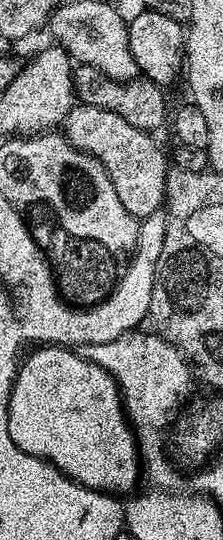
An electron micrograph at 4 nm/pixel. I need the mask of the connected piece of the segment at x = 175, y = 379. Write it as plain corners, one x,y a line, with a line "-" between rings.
132,331
125,335
117,335
117,339
109,339
109,343
76,345
73,352
109,371
118,383
119,396
123,398
125,412
131,424
139,421
139,425
143,425
143,433
151,433
151,437
143,437
143,443
140,445
146,476
148,473
149,476
155,477
156,483
159,484
156,486
163,487
166,486
163,484
174,475
174,467
176,468
165,456
164,433
172,418
180,412
179,404
186,399
187,392
191,389
193,369
179,349
160,337
158,332
143,332

